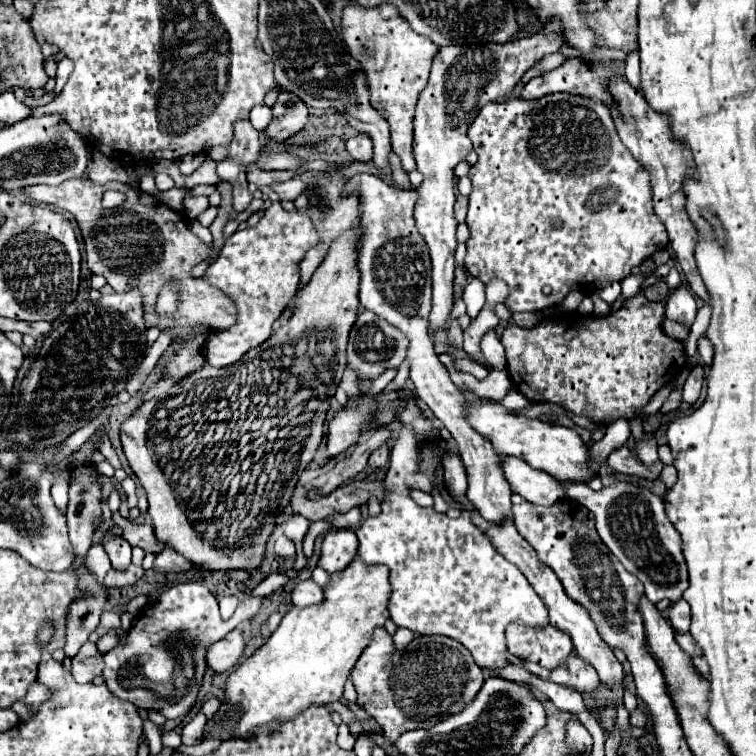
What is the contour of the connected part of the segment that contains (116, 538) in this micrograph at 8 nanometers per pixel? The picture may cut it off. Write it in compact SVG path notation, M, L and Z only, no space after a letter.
M105 535L101 539L115 569L127 569L131 565L131 545L121 535Z

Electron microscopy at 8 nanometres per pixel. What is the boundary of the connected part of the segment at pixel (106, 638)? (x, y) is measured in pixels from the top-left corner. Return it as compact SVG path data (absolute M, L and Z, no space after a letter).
M111 629L109 633L105 633L99 641L97 641L97 651L103 655L105 651L111 651L115 645L117 645L117 637L115 637L115 633L113 633L115 629Z

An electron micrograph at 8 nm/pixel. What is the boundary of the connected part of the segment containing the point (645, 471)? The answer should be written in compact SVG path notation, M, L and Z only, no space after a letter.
M627 445L621 447L621 449L617 449L617 451L613 451L613 453L609 455L607 463L609 463L615 471L619 471L619 473L625 473L625 475L637 475L637 477L649 479L649 481L659 479L661 471L663 471L663 467L665 467L661 461L657 461L657 467L645 467L645 465L629 451Z

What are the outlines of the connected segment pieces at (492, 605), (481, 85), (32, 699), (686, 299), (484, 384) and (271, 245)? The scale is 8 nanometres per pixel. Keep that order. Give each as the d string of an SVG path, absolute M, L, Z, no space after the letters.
M403 427L397 433L383 487L387 495L383 499L381 513L377 517L367 517L355 533L359 537L357 555L365 563L381 563L391 569L389 579L393 593L389 599L389 613L393 623L419 635L453 637L471 651L473 659L483 669L503 669L507 665L505 627L513 621L523 621L531 627L549 625L543 601L537 597L525 575L503 555L499 555L489 537L477 525L473 525L469 511L461 511L457 519L449 519L447 515L435 513L433 507L421 507L411 499L411 489L430 494L433 486L425 475L421 475L421 471L417 471L417 439L413 439L413 431L409 431L409 427Z
M555 20L548 23L543 30L539 31L537 35L529 37L529 39L511 39L509 43L501 43L501 45L499 43L487 43L487 45L481 45L479 49L467 49L467 47L459 47L459 45L441 47L441 51L437 53L437 57L433 61L429 83L425 85L425 89L419 95L417 113L415 113L413 153L415 153L417 169L425 175L425 181L417 189L419 201L417 201L417 207L415 207L415 223L417 223L419 233L425 237L425 241L429 245L429 253L431 253L431 261L433 261L433 309L431 309L431 315L429 315L429 325L435 327L437 331L431 335L431 339L445 343L449 349L453 349L453 347L449 345L447 329L443 329L443 325L445 325L445 321L451 313L451 307L453 307L453 271L455 271L453 255L455 255L455 247L457 247L457 239L455 239L457 221L453 217L453 205L455 205L455 185L453 185L455 175L453 175L453 169L459 161L465 159L467 153L473 151L471 141L467 137L467 129L485 103L491 103L491 101L497 101L497 99L509 95L527 69L531 69L543 55L561 51L563 45L567 45L567 43L561 39L561 22Z
M33 683L31 685L31 689L29 689L29 693L27 693L27 697L25 697L25 703L29 703L31 707L39 707L41 703L45 703L47 699L49 699L49 695L51 695L51 691L49 691L49 687L43 687L41 683Z
M677 287L677 291L669 291L667 303L665 303L665 317L673 319L683 325L691 325L697 313L695 297L689 289Z
M449 371L449 373L451 373L451 379L457 387L461 383L465 383L465 387L471 387L471 391L475 395L491 397L495 401L501 401L507 395L507 391L511 389L511 381L509 381L507 371L491 371L485 379L477 379L469 373L463 373L463 375L453 375L453 371Z
M273 203L257 227L233 233L221 255L209 265L202 279L217 285L225 295L229 295L239 309L237 323L225 329L207 343L207 363L213 367L227 367L237 363L249 349L259 347L269 339L275 319L283 313L289 301L297 293L299 285L299 263L305 253L319 243L319 235L311 219L301 211L285 211L279 203Z

